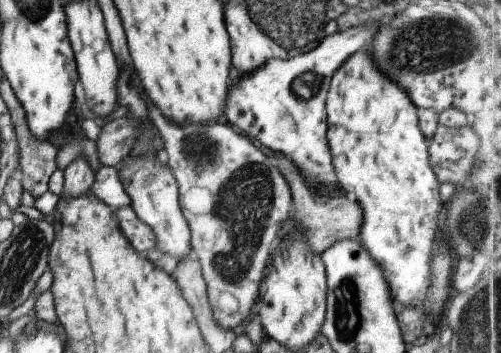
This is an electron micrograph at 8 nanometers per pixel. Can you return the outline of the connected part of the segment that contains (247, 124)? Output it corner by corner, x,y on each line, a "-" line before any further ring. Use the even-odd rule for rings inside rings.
365,24
362,26
353,26
326,35
317,47
297,54
287,59
271,59
267,60
264,66
257,68
254,72
240,75
238,85
228,87
228,97
224,103
223,120
232,127
237,127
239,131
252,138
258,145
268,152
283,153
297,167
303,179
307,181
307,185
311,183
311,191
323,189
325,197
329,199
333,195
333,184
331,181
324,180
321,175
329,175
333,173
334,165
333,156
327,139
328,115
326,112
326,97
330,88
333,74
344,64
344,61
359,51
361,47
371,47
375,35
378,34
379,24

